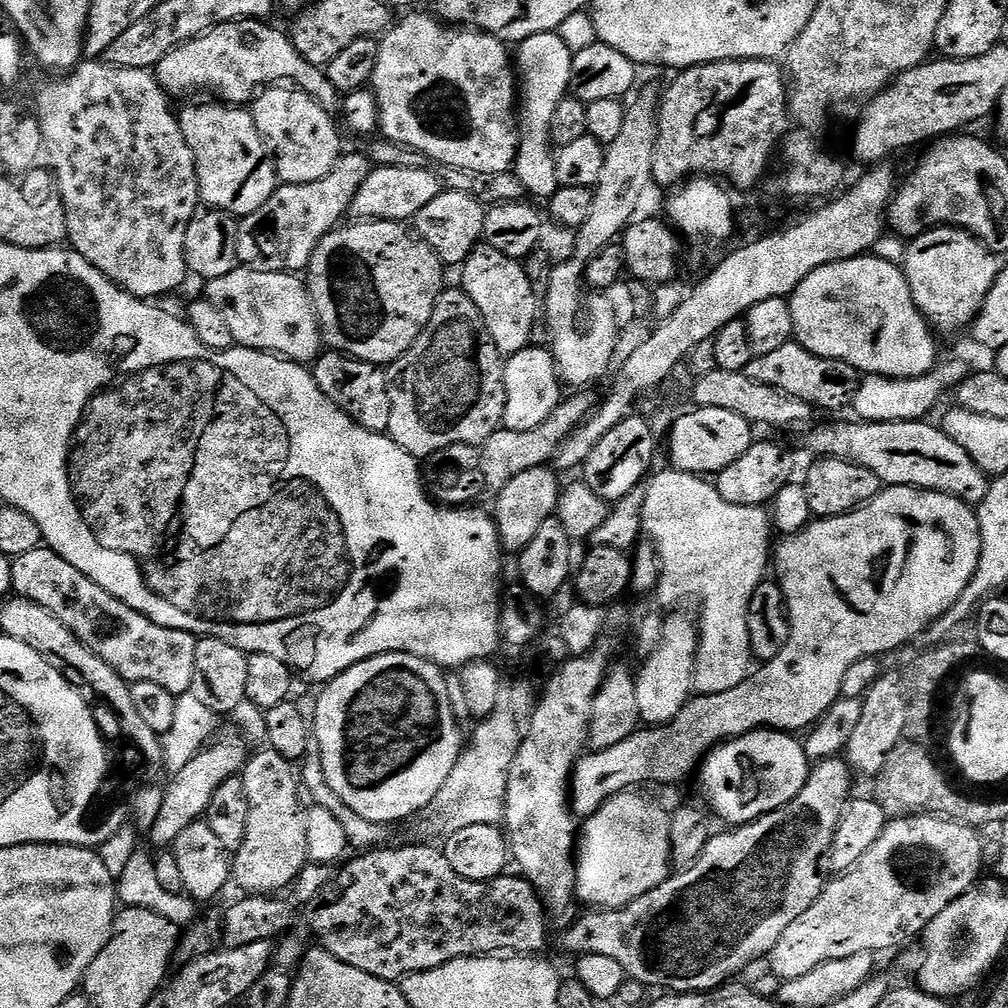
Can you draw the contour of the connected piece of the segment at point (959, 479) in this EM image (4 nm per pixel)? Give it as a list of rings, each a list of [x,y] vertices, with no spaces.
[[[924,420],[855,423],[822,425],[816,432],[815,455],[866,466],[866,470],[874,470],[874,474],[878,474],[884,486],[924,488],[928,492],[956,496],[973,506],[979,506],[982,498],[986,498],[990,476],[935,423],[928,424]]]

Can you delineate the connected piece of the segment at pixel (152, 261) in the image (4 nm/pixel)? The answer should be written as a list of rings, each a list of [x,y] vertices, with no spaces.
[[[88,58],[76,65],[67,73],[65,80],[52,84],[40,96],[40,112],[38,119],[42,138],[44,139],[44,151],[50,171],[56,178],[56,185],[60,188],[62,202],[66,210],[66,226],[68,227],[67,243],[72,251],[82,254],[86,262],[90,262],[106,278],[110,278],[119,288],[132,296],[141,298],[156,298],[152,296],[164,296],[175,288],[184,284],[184,279],[189,279],[190,273],[186,266],[186,226],[190,226],[190,218],[194,218],[196,209],[201,207],[200,183],[196,177],[196,163],[192,148],[186,146],[186,138],[182,138],[182,130],[177,113],[172,112],[170,97],[164,91],[164,87],[157,82],[155,75],[146,68],[119,68],[113,64],[106,64],[96,58]]]

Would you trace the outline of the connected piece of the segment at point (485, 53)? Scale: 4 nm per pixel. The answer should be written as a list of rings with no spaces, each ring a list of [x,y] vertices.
[[[415,12],[401,15],[404,17],[399,17],[379,41],[378,66],[374,66],[370,91],[380,111],[383,139],[418,150],[444,168],[456,168],[465,174],[477,172],[480,178],[513,171],[520,129],[517,77],[509,49],[489,32],[445,26],[435,15]]]

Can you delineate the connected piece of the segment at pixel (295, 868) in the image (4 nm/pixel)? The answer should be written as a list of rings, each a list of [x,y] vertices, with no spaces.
[[[264,748],[263,751],[256,756],[251,755],[246,762],[242,773],[241,780],[243,782],[244,789],[246,789],[246,802],[250,806],[249,817],[246,818],[246,838],[242,838],[242,846],[232,856],[232,878],[237,879],[239,885],[241,885],[247,894],[254,896],[270,896],[273,894],[283,893],[285,890],[291,889],[292,885],[296,883],[298,874],[300,871],[309,864],[308,851],[306,850],[306,808],[305,805],[300,805],[300,796],[302,792],[300,789],[300,782],[291,761],[288,761],[276,751]]]

